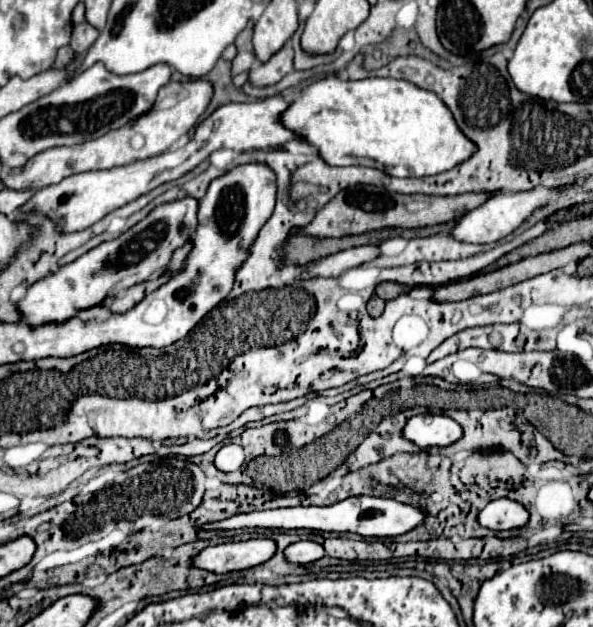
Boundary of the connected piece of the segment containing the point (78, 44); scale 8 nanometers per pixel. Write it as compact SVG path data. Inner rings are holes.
M87 22L75 24L69 46L75 50L75 54L85 54L93 46L93 42L97 40L97 34L99 34L99 30L95 30L93 26L89 26Z

